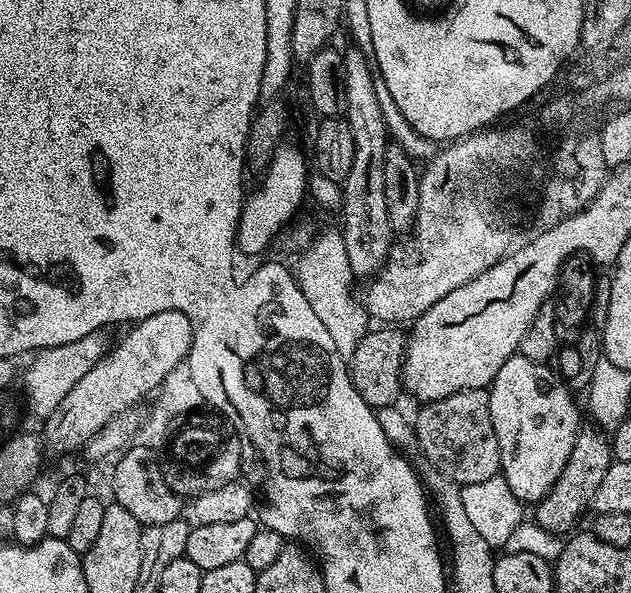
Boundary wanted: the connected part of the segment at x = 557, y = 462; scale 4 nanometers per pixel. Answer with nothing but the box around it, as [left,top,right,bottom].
[487,354,583,506]

